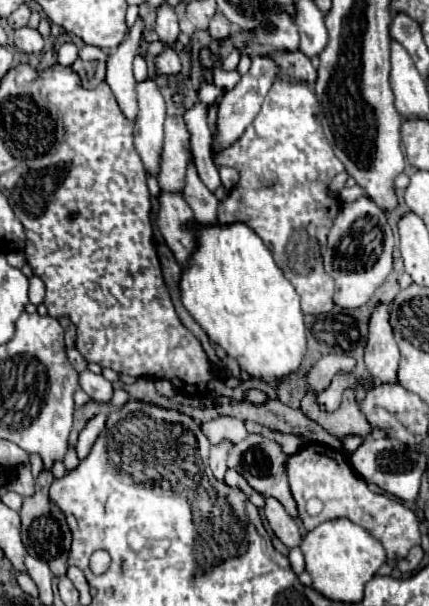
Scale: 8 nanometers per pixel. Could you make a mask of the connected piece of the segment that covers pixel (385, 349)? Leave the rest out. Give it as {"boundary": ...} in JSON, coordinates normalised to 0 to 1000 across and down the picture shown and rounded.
{"boundary":[[[881,498],[858,528],[858,568],[848,574],[848,597],[872,627],[895,634],[923,630],[932,578],[909,538],[909,502]]]}

